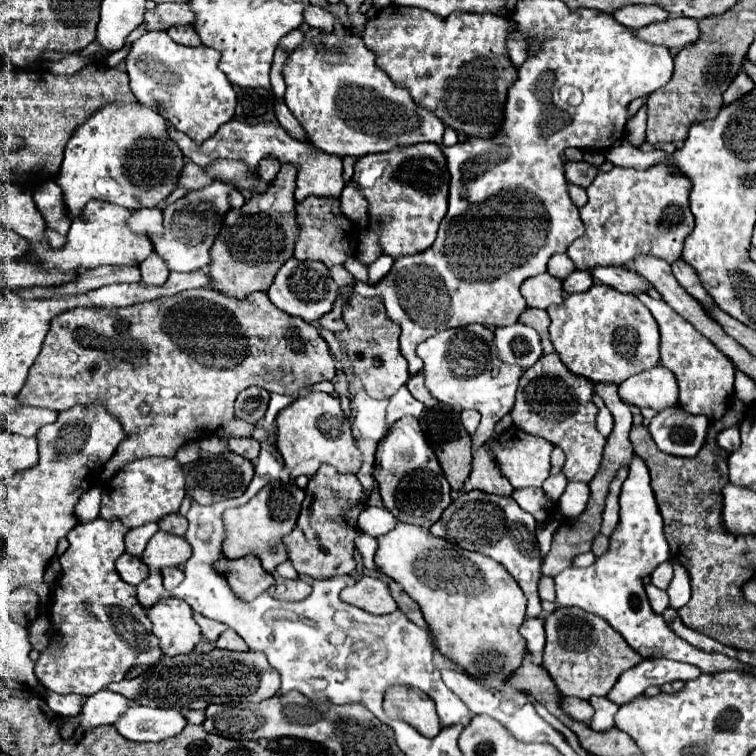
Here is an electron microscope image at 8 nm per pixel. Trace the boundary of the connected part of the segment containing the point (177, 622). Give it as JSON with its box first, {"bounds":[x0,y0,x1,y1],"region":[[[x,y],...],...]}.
{"bounds":[147,597,201,657],"region":[[[163,597],[147,611],[153,623],[153,633],[165,657],[191,653],[201,639],[201,629],[193,621],[193,611],[185,601]]]}

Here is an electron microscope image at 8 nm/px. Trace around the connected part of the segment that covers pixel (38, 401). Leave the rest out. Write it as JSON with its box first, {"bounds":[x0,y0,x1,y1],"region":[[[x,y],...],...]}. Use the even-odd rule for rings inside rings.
{"bounds":[17,287,335,479],"region":[[[197,287],[179,295],[161,297],[119,309],[75,307],[51,321],[51,329],[43,341],[35,365],[29,369],[27,381],[17,395],[21,405],[47,407],[53,411],[69,409],[77,403],[101,403],[123,423],[127,441],[107,461],[103,479],[111,479],[123,465],[159,455],[175,457],[177,449],[193,439],[209,437],[233,417],[235,397],[245,387],[261,387],[269,393],[293,395],[313,383],[331,381],[335,377],[335,359],[319,335],[317,327],[283,313],[271,305],[267,293],[253,293],[245,299],[223,297],[209,287]],[[147,403],[151,411],[143,415],[139,405]]]}

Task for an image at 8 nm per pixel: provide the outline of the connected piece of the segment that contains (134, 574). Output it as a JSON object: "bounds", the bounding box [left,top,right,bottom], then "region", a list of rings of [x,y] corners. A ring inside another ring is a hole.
{"bounds":[115,553,149,585],"region":[[[123,553],[117,559],[115,567],[117,567],[119,577],[129,585],[139,585],[149,575],[149,569],[143,565],[143,561],[139,557],[131,557],[127,553]]]}

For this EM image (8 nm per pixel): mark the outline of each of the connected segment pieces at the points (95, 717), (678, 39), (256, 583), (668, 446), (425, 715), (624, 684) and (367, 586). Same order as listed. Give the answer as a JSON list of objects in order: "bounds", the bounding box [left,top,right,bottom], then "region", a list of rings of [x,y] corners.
[{"bounds":[61,689,129,731],"region":[[[103,689],[93,695],[87,695],[81,711],[75,717],[61,719],[61,727],[65,727],[69,721],[73,721],[75,727],[79,727],[83,731],[91,731],[99,725],[109,725],[109,723],[117,721],[119,713],[123,713],[123,709],[127,709],[127,707],[129,707],[129,701],[123,695]]]},{"bounds":[629,17,699,49],"region":[[[669,17],[667,21],[651,23],[641,29],[629,29],[635,37],[653,43],[653,45],[665,45],[669,49],[681,49],[683,45],[689,45],[691,41],[697,41],[699,27],[697,19],[689,17]]]},{"bounds":[215,557,275,601],"region":[[[241,557],[235,561],[219,559],[215,563],[215,571],[227,579],[231,591],[241,601],[255,599],[275,583],[273,575],[263,571],[261,561],[257,557]]]},{"bounds":[647,407,709,457],"region":[[[677,407],[657,413],[647,429],[663,453],[695,457],[707,439],[709,419],[703,415],[689,415]]]},{"bounds":[383,687,441,737],"region":[[[413,687],[387,689],[383,709],[391,719],[401,719],[417,729],[423,737],[437,737],[441,721],[435,711],[433,699],[427,693]]]},{"bounds":[607,659,701,705],"region":[[[643,659],[639,665],[627,669],[617,679],[607,697],[617,705],[625,705],[631,699],[639,697],[651,685],[665,685],[671,681],[693,681],[699,675],[701,671],[689,663],[679,663],[671,659]]]},{"bounds":[341,577,397,615],"region":[[[361,577],[351,587],[345,587],[341,591],[343,601],[349,601],[351,605],[365,609],[373,615],[385,615],[397,609],[395,599],[391,597],[389,587],[373,577]]]}]

